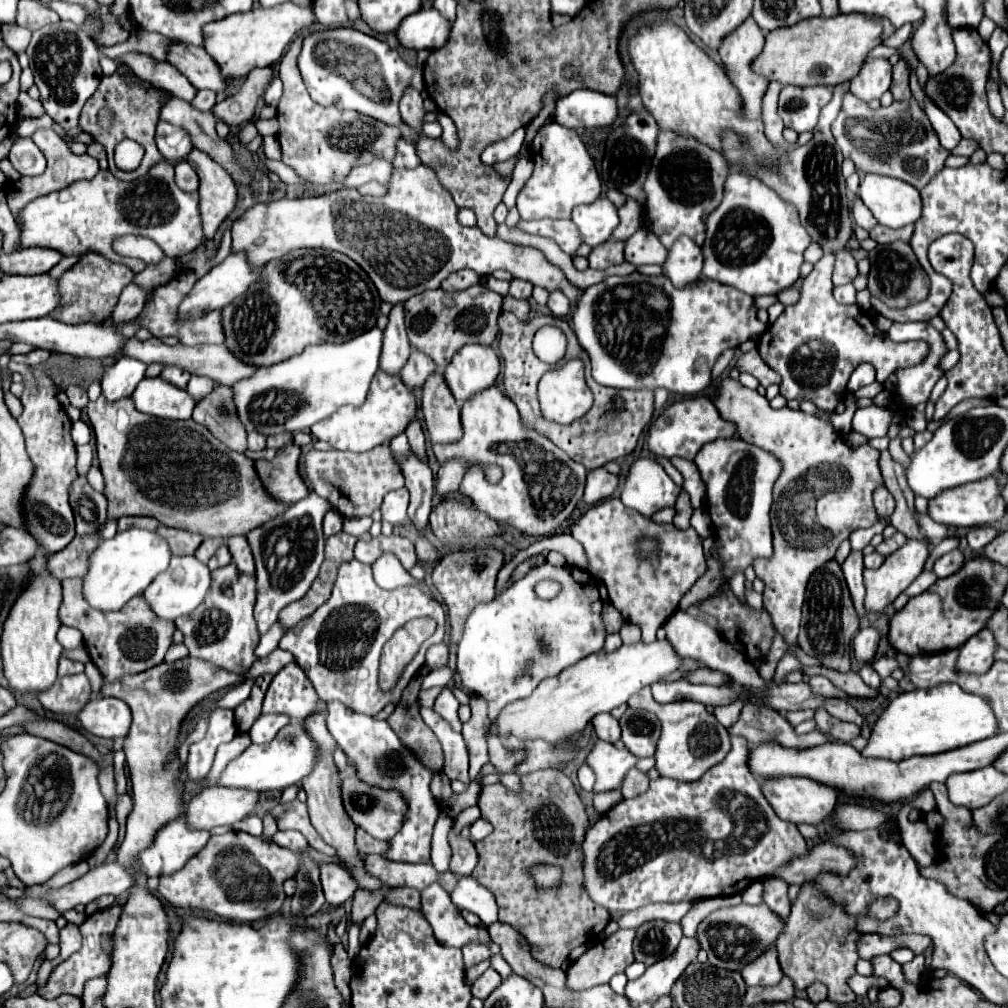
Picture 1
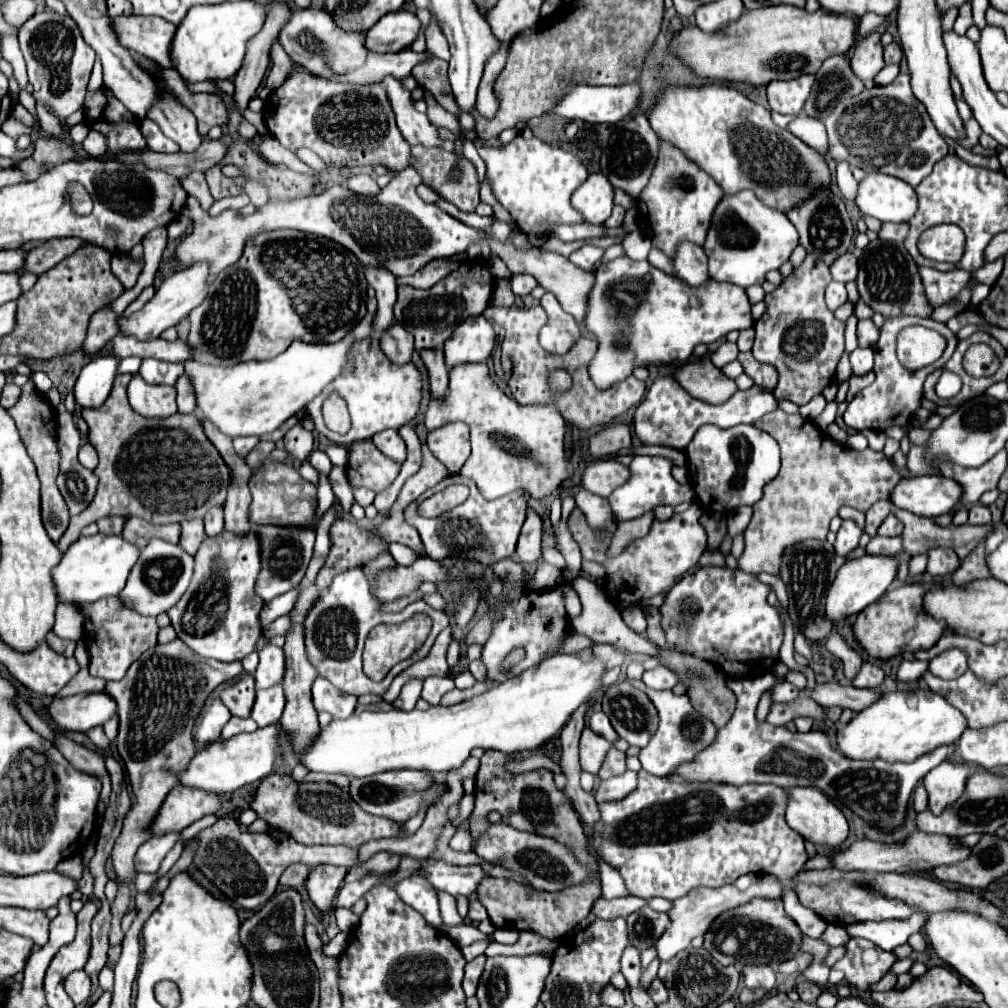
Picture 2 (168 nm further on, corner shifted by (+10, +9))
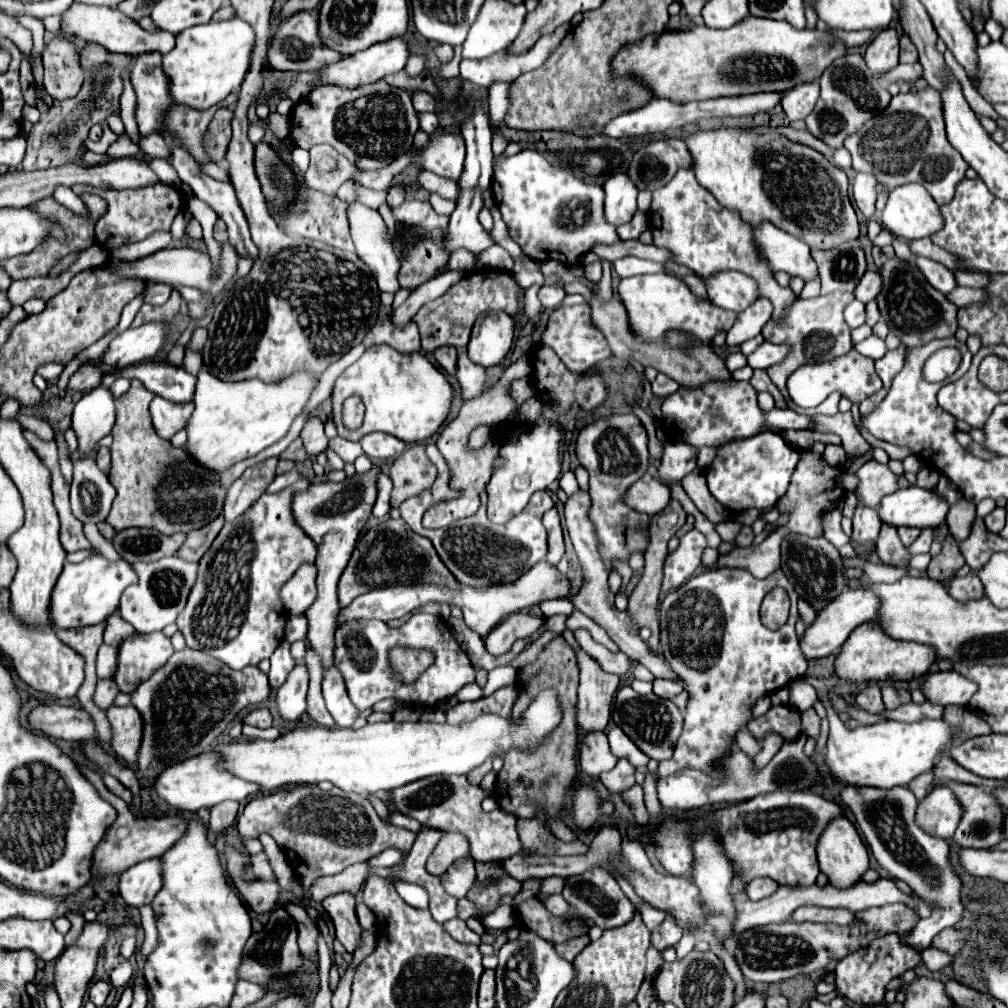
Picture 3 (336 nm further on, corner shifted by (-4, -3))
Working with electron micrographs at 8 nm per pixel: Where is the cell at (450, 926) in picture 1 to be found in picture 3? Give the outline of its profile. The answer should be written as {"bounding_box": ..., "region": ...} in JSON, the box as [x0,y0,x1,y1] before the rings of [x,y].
{"bounding_box":[396,882,428,908],"region":[[[400,882],[396,884],[396,892],[400,894],[400,898],[414,906],[414,908],[428,908],[428,892],[424,892],[424,888],[416,886],[416,884],[406,884],[406,882]]]}

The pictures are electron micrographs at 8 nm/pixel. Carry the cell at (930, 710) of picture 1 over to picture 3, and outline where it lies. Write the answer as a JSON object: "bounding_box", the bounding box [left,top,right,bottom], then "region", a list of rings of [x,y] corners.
{"bounding_box":[801,677,962,788],"region":[[[802,677],[801,681],[815,687],[819,701],[828,712],[829,736],[828,746],[826,746],[828,748],[826,764],[836,776],[836,780],[844,784],[878,786],[878,788],[906,786],[916,776],[930,772],[944,752],[948,752],[954,744],[960,744],[958,738],[962,730],[946,722],[944,718],[920,720],[912,724],[886,720],[872,726],[858,726],[856,730],[848,730],[828,699],[826,685],[812,677]]]}

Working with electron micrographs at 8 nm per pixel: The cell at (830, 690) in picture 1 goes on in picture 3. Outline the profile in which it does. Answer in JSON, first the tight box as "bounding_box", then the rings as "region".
{"bounding_box":[798,600,816,626],"region":[[[800,600],[800,602],[798,602],[798,610],[800,610],[800,618],[802,618],[804,626],[812,624],[812,620],[816,618],[816,612],[814,612],[814,608],[812,608],[810,604],[806,604],[804,600]]]}

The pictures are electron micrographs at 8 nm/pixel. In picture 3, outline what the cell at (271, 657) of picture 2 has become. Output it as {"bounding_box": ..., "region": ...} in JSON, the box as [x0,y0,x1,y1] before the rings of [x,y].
{"bounding_box":[268,640,296,688],"region":[[[286,640],[276,648],[274,656],[270,658],[270,664],[272,664],[270,666],[270,674],[268,674],[270,686],[272,688],[280,688],[280,684],[284,684],[284,680],[288,678],[288,674],[296,666],[296,662],[294,662],[294,658],[290,654],[290,644]]]}

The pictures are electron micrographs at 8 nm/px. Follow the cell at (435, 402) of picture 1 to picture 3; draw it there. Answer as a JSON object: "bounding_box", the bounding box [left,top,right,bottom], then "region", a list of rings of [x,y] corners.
{"bounding_box":[434,346,458,376],"region":[[[452,346],[438,348],[438,350],[434,352],[434,358],[436,358],[436,362],[438,362],[450,376],[456,374],[456,360],[458,360],[456,348],[452,348]]]}

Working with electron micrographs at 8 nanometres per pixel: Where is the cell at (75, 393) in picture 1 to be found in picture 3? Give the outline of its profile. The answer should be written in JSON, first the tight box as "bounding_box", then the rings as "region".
{"bounding_box":[70,456,116,522],"region":[[[80,456],[74,460],[74,480],[70,490],[72,512],[80,522],[104,522],[116,496],[108,476],[100,472],[94,458]]]}

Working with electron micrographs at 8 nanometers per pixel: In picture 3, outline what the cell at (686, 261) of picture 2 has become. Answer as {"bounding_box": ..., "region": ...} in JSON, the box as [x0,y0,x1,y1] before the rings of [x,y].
{"bounding_box":[704,270,758,312],"region":[[[736,270],[716,272],[708,276],[704,282],[710,302],[714,302],[724,310],[742,312],[758,298],[756,280]]]}

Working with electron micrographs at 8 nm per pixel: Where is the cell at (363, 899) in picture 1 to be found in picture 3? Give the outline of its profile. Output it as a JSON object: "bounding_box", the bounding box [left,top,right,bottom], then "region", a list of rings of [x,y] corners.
{"bounding_box":[430,834,468,876],"region":[[[444,834],[430,856],[430,874],[442,876],[446,868],[460,856],[468,854],[468,840],[462,834]]]}

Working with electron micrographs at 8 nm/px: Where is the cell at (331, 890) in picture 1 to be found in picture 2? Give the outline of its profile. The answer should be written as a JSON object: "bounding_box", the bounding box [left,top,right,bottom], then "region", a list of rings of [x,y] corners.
{"bounding_box":[306,866,346,914],"region":[[[318,866],[310,872],[306,890],[310,900],[316,904],[316,908],[326,914],[334,908],[334,898],[338,894],[338,888],[346,876],[346,868],[342,866]]]}

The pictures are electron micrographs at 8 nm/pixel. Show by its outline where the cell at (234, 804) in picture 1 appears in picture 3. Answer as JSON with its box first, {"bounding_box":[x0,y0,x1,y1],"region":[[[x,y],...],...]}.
{"bounding_box":[78,764,188,878],"region":[[[80,764],[78,766],[80,772],[86,776],[86,780],[90,780],[96,790],[100,792],[100,796],[108,802],[114,804],[114,808],[118,810],[118,818],[116,822],[108,828],[106,836],[102,838],[102,842],[96,846],[94,850],[94,860],[92,860],[92,874],[100,876],[100,878],[106,878],[106,876],[112,876],[112,874],[122,874],[124,870],[128,870],[130,866],[142,862],[142,860],[148,860],[148,858],[158,858],[162,856],[164,852],[168,852],[168,848],[172,848],[186,832],[188,828],[188,820],[176,812],[176,814],[164,814],[160,818],[136,818],[132,816],[132,812],[128,810],[128,806],[124,804],[124,800],[120,800],[118,796],[114,796],[102,782],[100,774],[90,770],[88,766]]]}

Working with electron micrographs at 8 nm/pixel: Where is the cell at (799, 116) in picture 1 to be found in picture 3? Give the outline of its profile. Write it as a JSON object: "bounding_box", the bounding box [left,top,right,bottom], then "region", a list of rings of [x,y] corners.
{"bounding_box":[782,82,820,120],"region":[[[818,82],[802,84],[802,86],[786,92],[782,98],[782,108],[784,108],[786,116],[790,120],[804,120],[812,112],[812,108],[818,100],[818,94],[820,94]]]}

